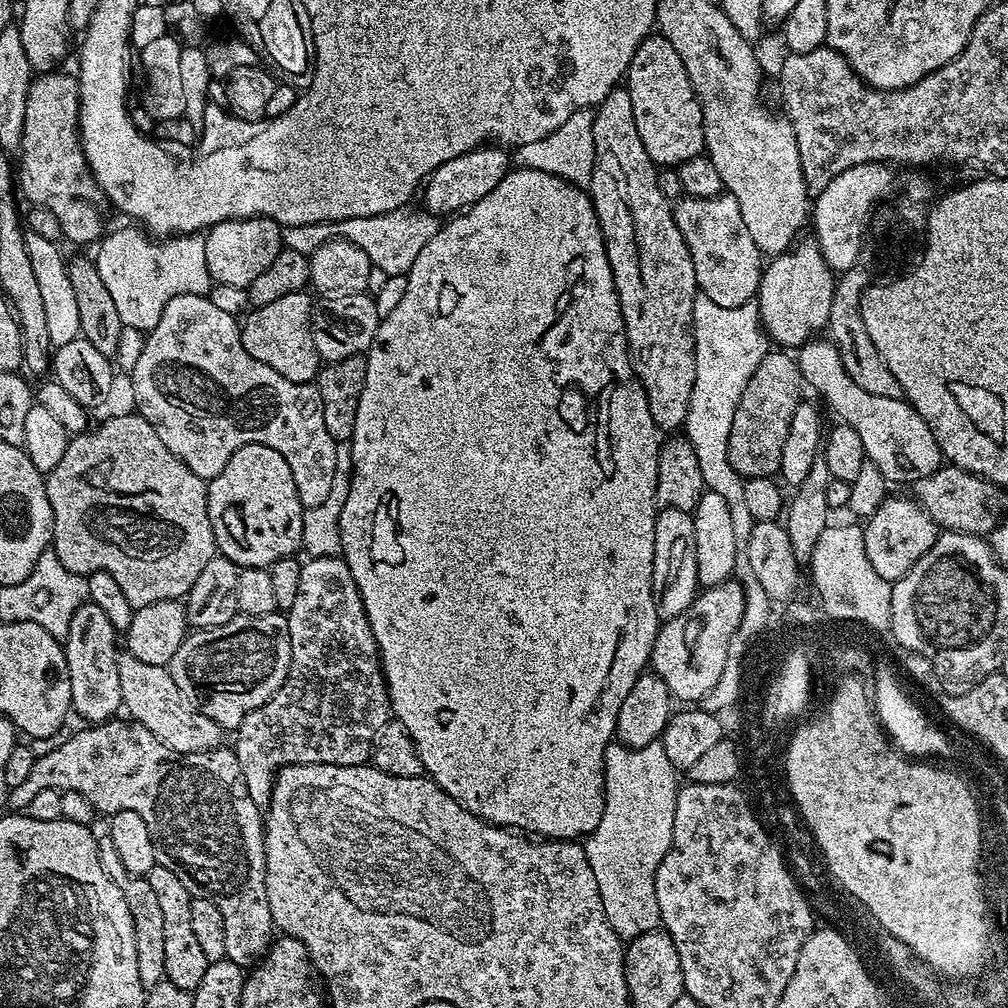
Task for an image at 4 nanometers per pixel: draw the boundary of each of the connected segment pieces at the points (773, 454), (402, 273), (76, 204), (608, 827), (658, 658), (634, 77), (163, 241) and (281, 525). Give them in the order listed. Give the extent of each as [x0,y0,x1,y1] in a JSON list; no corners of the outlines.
[[730,350,802,478],[282,206,441,277],[18,70,110,244],[584,742,678,941],[650,578,745,701],[626,34,705,166],[94,227,214,334],[207,444,305,569]]

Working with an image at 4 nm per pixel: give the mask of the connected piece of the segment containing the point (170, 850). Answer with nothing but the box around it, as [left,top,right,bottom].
[7,719,274,970]

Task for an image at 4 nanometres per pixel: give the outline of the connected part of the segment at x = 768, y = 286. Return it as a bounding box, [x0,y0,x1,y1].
[760,239,838,350]

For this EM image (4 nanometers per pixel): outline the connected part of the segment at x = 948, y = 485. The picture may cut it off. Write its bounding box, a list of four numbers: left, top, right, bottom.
[911,466,1005,537]

